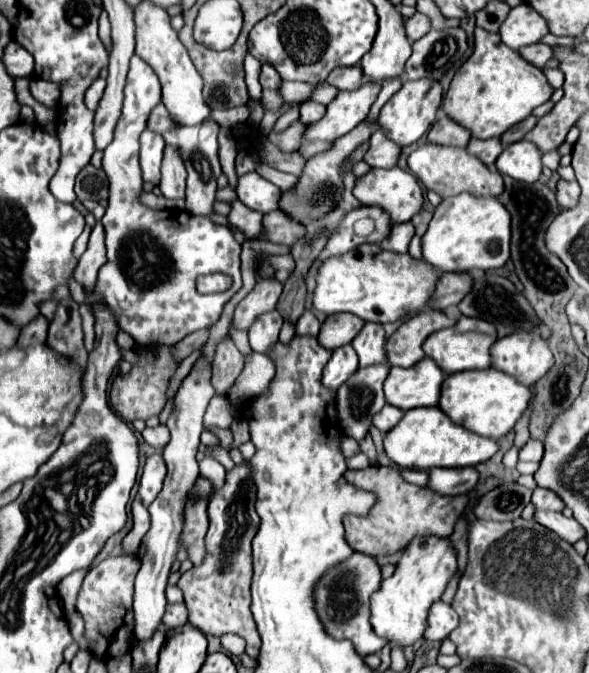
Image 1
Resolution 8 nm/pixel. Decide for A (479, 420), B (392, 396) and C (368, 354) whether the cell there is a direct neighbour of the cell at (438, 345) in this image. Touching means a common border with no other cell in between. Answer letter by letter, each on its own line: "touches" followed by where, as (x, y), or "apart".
A: touches (469, 369)
B: touches (437, 364)
C: apart

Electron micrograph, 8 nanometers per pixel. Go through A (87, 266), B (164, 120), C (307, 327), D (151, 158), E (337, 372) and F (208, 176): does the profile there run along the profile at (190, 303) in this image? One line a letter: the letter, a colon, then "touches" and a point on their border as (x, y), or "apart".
A: touches (106, 254)
B: touches (150, 112)
C: apart
D: touches (138, 156)
E: apart
F: touches (196, 214)

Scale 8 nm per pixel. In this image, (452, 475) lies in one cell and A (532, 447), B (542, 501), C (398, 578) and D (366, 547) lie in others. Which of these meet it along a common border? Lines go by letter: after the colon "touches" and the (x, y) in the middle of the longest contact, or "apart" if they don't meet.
A: apart
B: apart
C: apart
D: touches (444, 494)

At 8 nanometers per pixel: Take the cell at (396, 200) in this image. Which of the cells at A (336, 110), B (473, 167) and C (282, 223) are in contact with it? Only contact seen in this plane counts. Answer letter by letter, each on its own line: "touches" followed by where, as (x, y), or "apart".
A: apart
B: touches (417, 178)
C: apart

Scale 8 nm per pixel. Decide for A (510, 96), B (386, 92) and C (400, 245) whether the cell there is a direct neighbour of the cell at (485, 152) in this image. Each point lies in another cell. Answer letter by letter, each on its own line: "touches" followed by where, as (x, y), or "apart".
A: touches (485, 138)
B: apart
C: apart

